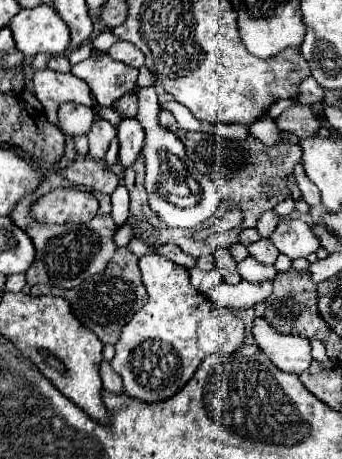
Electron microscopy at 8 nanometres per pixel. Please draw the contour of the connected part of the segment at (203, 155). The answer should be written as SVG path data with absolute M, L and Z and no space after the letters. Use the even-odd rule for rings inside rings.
M162 111L160 113L160 125L170 129L182 143L184 143L184 149L190 157L190 161L196 163L198 171L202 175L208 175L212 181L216 181L218 185L222 185L222 191L224 191L224 201L216 213L216 217L210 221L216 223L228 209L232 207L238 207L242 211L242 225L240 229L246 229L246 227L256 227L256 221L258 217L268 211L268 209L274 209L280 201L288 199L290 197L290 189L286 185L286 177L292 175L294 167L300 163L300 157L302 157L302 149L298 143L278 143L278 145L264 145L260 139L248 135L246 139L228 139L228 137L220 137L220 135L202 135L202 133L190 133L190 131L182 131L174 119L174 115L170 111ZM262 183L272 183L276 187L276 195L274 197L266 197L262 191L260 191L260 185Z

